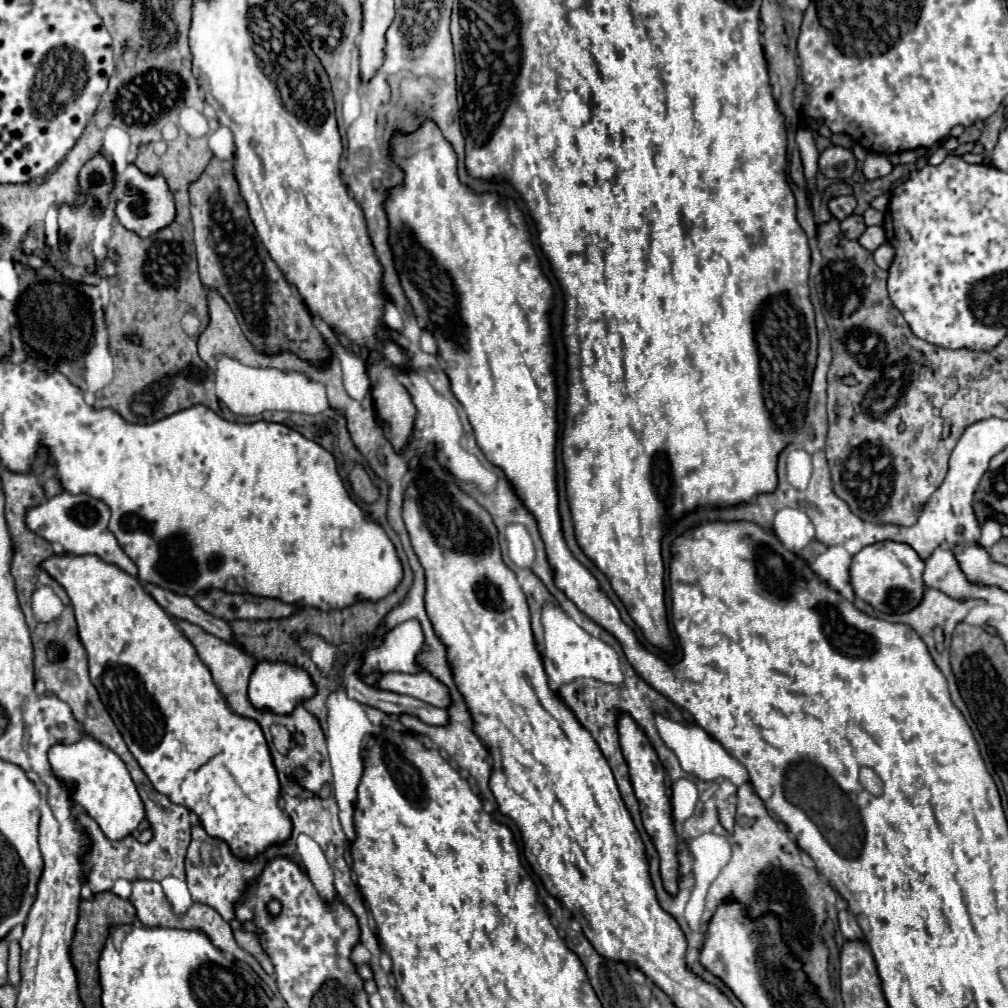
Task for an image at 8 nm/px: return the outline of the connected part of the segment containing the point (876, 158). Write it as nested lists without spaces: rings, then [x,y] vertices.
[[[870,152],[868,158],[864,160],[862,172],[864,172],[864,176],[866,176],[868,180],[874,180],[874,178],[882,178],[882,176],[890,174],[892,168],[894,168],[894,164],[892,164],[884,154],[872,154],[872,152]]]

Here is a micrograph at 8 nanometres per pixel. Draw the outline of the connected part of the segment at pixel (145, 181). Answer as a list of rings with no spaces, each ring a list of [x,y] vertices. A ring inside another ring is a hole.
[[[126,166],[126,170],[120,174],[118,182],[114,184],[114,198],[116,206],[114,212],[120,220],[120,224],[132,232],[136,232],[142,238],[152,236],[160,228],[168,226],[174,220],[174,200],[172,192],[168,190],[168,184],[162,176],[146,176],[136,166]]]

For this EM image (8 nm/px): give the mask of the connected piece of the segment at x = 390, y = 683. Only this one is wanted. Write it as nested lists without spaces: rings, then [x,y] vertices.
[[[388,672],[376,682],[376,688],[414,696],[414,698],[418,698],[426,704],[438,706],[438,708],[444,708],[450,702],[448,688],[442,682],[438,682],[434,676],[430,676],[428,672],[420,672],[420,674]]]

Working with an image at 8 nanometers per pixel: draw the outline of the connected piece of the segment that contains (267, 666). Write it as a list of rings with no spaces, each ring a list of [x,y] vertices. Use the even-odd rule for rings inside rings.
[[[264,660],[252,672],[248,686],[250,702],[276,714],[290,714],[296,704],[312,698],[314,692],[316,688],[302,668]]]

